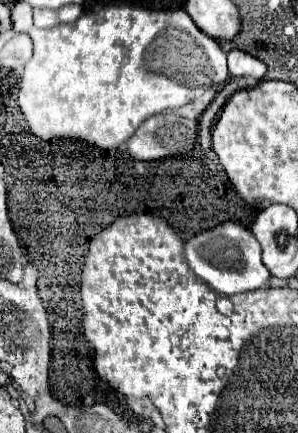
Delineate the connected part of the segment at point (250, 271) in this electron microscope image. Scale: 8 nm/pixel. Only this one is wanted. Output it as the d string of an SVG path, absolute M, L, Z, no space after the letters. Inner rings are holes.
M224 222L212 230L200 232L190 238L186 242L186 260L196 272L196 276L210 284L212 290L216 290L218 294L232 296L238 292L256 290L262 288L270 278L270 272L262 264L260 244L254 240L252 232L248 232L238 222Z

